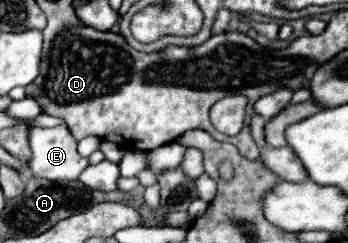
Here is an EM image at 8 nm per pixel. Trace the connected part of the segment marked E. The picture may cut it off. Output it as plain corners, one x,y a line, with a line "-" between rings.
57,125
51,129
29,127
29,149
29,167
35,177
73,181
79,179
89,165
89,159
79,155
77,141
67,125

